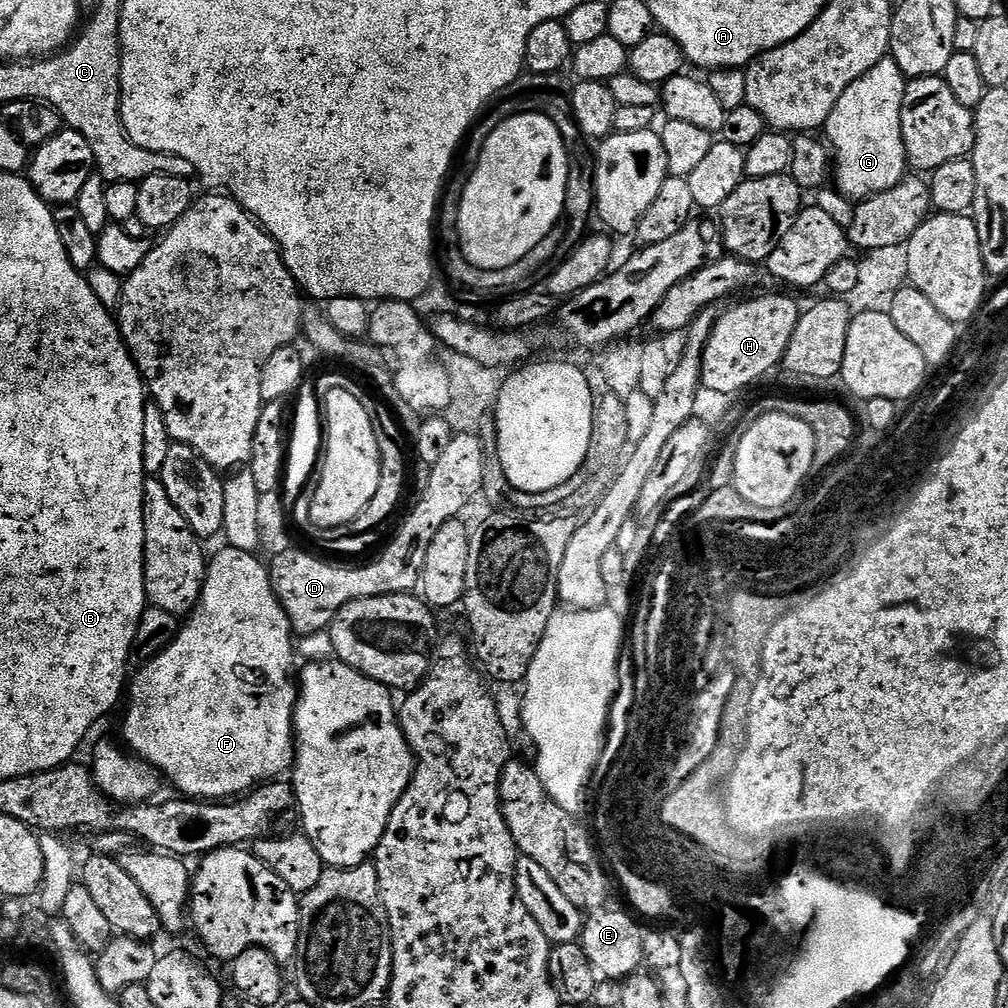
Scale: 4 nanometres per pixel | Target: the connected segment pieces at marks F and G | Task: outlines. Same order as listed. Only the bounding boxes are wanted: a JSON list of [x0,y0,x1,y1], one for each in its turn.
[[123,546,298,802],[826,59,908,202]]

